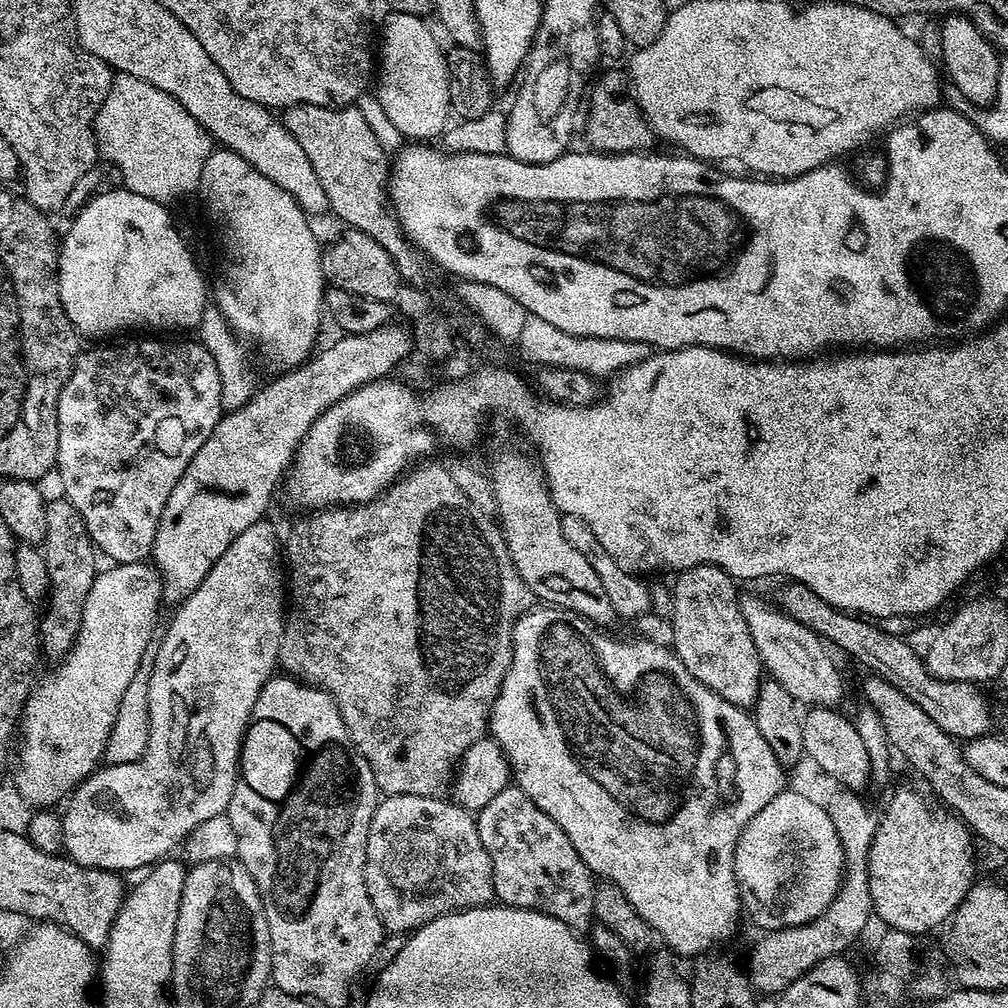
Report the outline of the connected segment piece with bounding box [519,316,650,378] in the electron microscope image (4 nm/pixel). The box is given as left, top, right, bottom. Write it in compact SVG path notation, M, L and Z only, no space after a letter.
M529 316L526 326L522 326L519 343L524 344L524 356L535 366L546 368L565 368L578 370L593 378L611 378L625 372L630 366L642 362L650 354L648 345L625 340L607 340L606 338L590 338L575 336L558 330L558 326L550 326L550 322L542 322L542 318Z

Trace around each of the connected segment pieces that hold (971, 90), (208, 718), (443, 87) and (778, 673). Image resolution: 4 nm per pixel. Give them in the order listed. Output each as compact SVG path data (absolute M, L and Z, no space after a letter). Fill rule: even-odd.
M945 15L940 30L942 54L938 60L942 65L943 75L947 79L949 76L950 84L957 87L973 106L987 108L993 105L998 94L1001 53L978 30L978 26L974 26L974 22L970 22L964 16ZM942 63L944 63L944 68Z
M265 518L254 522L254 526L250 526L250 530L242 530L242 534L238 534L238 538L234 538L234 542L230 542L226 554L222 554L222 558L218 558L218 562L214 562L210 574L206 574L205 580L198 588L175 609L177 612L173 614L172 621L169 622L168 629L164 632L164 640L159 641L160 649L150 676L148 749L144 753L143 759L134 764L109 763L104 766L104 792L108 792L108 808L112 808L112 812L116 812L116 816L120 816L120 820L124 820L124 816L128 816L128 824L132 824L132 828L116 828L116 836L120 836L120 840L116 840L116 844L112 844L112 852L116 852L116 856L120 856L120 864L112 864L112 860L108 860L108 864L104 864L102 870L117 874L132 874L137 870L147 869L149 866L171 857L175 853L172 851L175 848L179 849L191 831L195 827L201 826L202 822L227 813L240 766L240 745L244 742L244 733L247 732L248 722L252 718L254 702L258 702L258 694L264 683L277 671L280 643L284 633L286 572L282 567L282 540L281 537L280 540L276 537L276 528L270 521L271 519Z
M391 13L384 29L378 32L378 79L374 84L376 98L386 110L386 117L394 122L401 137L412 142L432 142L443 137L449 127L452 103L448 81L448 58L445 49L440 49L434 33L428 29L428 20L409 14Z
M744 594L741 597L740 609L754 640L760 663L771 679L785 687L790 696L801 705L824 708L839 705L838 702L844 694L842 676L828 652L830 650L825 641L816 632L802 626L775 605L772 607L752 594Z

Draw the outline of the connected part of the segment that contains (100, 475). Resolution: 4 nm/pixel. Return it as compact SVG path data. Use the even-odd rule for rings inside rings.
M132 340L129 344L116 344L113 348L92 348L81 351L72 367L70 378L58 398L58 454L55 471L60 472L60 480L64 483L63 495L82 514L82 522L86 522L86 530L93 544L101 553L109 556L112 564L143 564L151 557L155 534L158 533L159 519L166 507L170 492L182 478L183 472L190 466L190 460L202 447L202 442L210 438L214 426L218 426L222 415L222 382L218 374L218 366L214 366L214 358L210 350L199 342L179 344L172 340Z

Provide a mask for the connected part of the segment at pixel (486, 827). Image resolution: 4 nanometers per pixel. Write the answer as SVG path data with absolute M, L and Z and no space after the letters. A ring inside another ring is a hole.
M521 788L502 790L476 816L478 834L490 854L494 896L501 905L525 908L558 918L574 931L587 933L594 923L594 890L597 881L562 834L558 822L526 796Z

